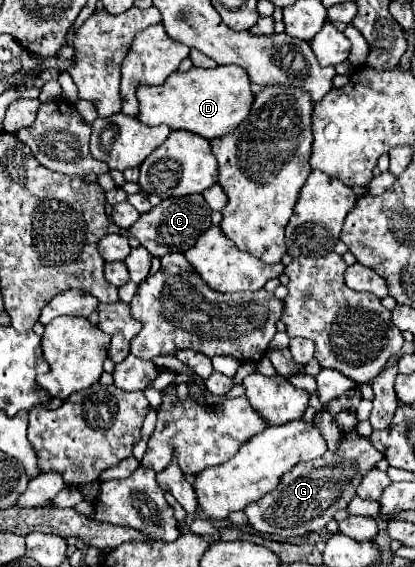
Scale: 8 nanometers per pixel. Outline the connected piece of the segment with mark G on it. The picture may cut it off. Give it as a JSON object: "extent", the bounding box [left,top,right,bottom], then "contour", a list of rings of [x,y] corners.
{"extent":[244,427,384,539],"contour":[[[356,427],[340,433],[338,451],[326,451],[322,457],[312,463],[298,463],[290,475],[284,475],[282,485],[276,491],[268,493],[264,499],[248,505],[244,513],[248,515],[250,525],[258,533],[280,535],[282,539],[306,535],[320,531],[334,517],[338,509],[344,509],[350,499],[356,495],[356,487],[362,477],[384,459],[384,453],[376,449],[368,437],[362,437]]]}

